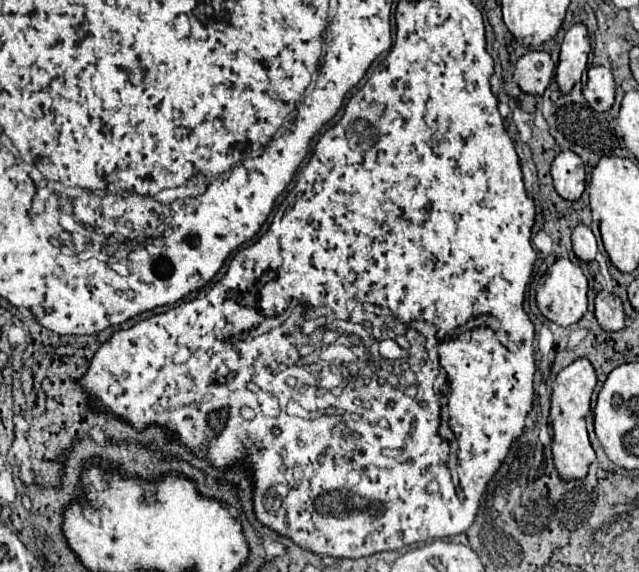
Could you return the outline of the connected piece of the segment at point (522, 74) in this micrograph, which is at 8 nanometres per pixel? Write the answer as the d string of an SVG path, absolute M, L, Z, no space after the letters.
M529 51L523 57L519 57L513 79L515 83L531 95L543 95L547 85L551 83L555 75L555 63L549 53L545 51Z

